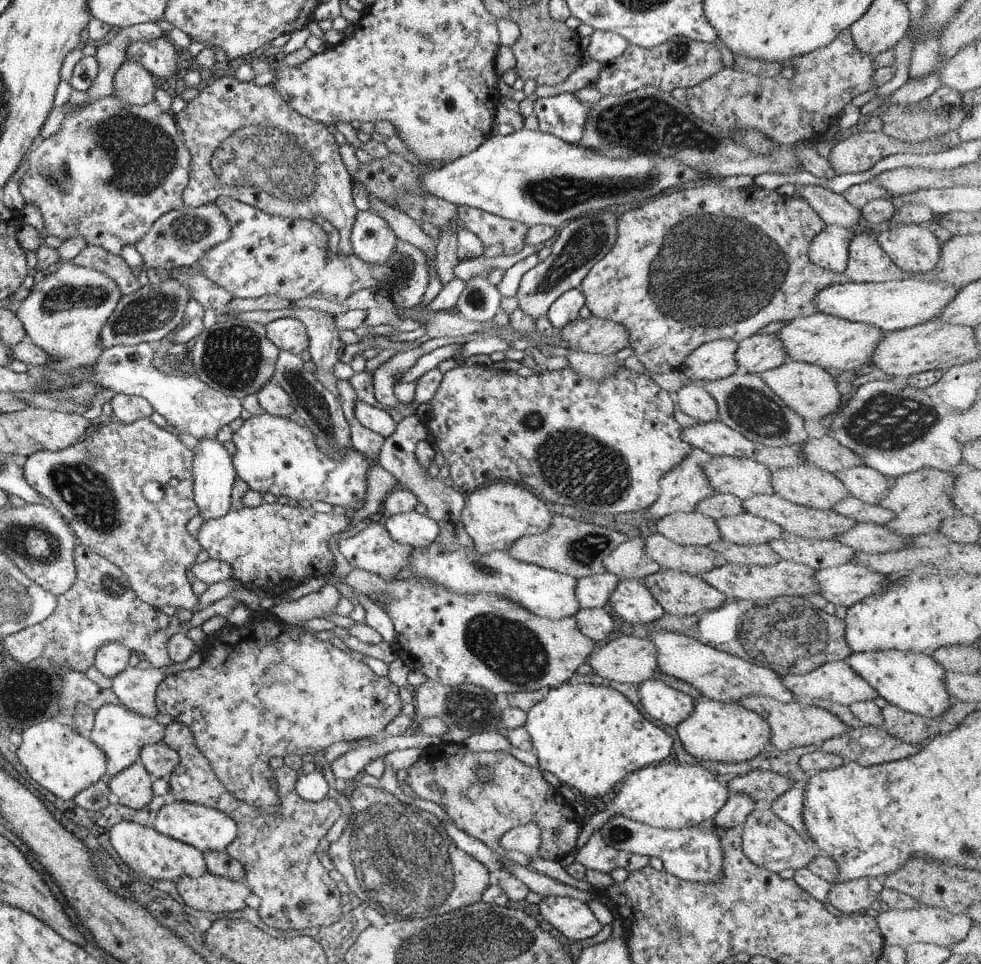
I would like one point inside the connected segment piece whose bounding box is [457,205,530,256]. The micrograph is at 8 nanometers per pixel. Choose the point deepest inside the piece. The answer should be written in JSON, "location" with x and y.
{"location":[491,229]}

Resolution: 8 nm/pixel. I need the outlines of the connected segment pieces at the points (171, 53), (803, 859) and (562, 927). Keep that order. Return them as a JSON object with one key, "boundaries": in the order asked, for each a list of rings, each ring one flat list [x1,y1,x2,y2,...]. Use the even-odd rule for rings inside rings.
{"boundaries":[[[163,34,149,41,136,41,127,46,125,58,140,63,156,78,174,79,178,74,181,51]],[[754,809,740,828,741,845,744,854,756,866,770,872,779,873,782,870,798,870,804,868,816,856,820,855,819,848,801,837,789,824,782,822,772,810]],[[571,896,544,897,538,903,538,912,540,912,540,916,542,916,550,926,553,926,553,928,556,928,556,930,560,932,564,941,569,940,572,942,575,939,586,940,586,938,592,938,592,936,598,934,603,928,587,904]]]}

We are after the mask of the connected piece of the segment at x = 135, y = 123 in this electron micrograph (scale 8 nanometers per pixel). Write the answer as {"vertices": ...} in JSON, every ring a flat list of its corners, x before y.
{"vertices":[[110,95,81,109,76,106,76,108,72,108,72,112,72,115,68,114,64,119,60,130,56,134,47,139,36,138,33,142,32,147,26,154,29,169,20,183,22,196,25,198,26,204,32,202,40,210,43,215,46,234,58,236,64,241,73,236,85,236,88,245,101,246,101,248,109,250,112,254,120,255,122,248,126,245,135,245,150,230,157,218,184,205,181,196,189,181,191,154,181,139,182,133,176,126,174,115,165,113,156,104,155,100,144,106,125,105,119,98]]}

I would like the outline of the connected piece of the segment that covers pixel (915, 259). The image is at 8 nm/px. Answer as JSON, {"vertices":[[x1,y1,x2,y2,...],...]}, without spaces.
{"vertices":[[908,223,890,226,877,234,892,262,907,273,927,273,938,266,941,242,926,226]]}

